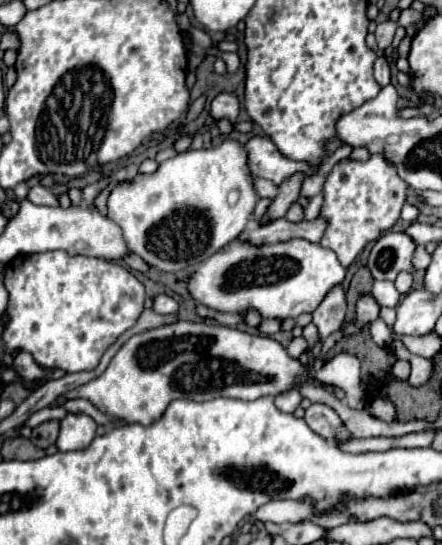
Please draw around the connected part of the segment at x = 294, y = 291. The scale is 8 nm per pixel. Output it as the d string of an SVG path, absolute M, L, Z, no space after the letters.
M302 238L278 242L272 246L250 246L232 240L224 250L204 260L190 276L188 290L192 298L218 312L238 312L256 308L262 318L296 318L302 312L314 312L326 294L342 286L346 268L328 248Z

